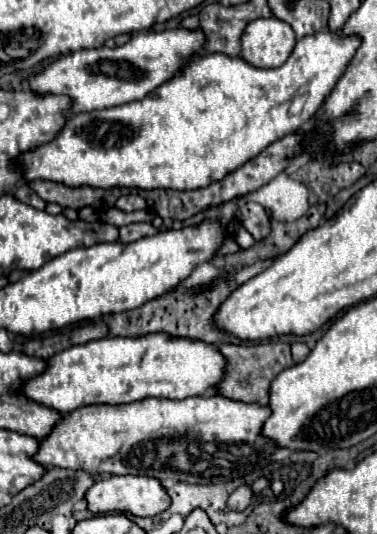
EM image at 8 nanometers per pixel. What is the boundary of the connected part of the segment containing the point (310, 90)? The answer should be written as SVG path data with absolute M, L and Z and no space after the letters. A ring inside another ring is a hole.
M322 30L314 36L300 38L290 58L280 68L272 70L256 68L240 56L196 54L182 66L180 74L152 90L142 100L68 116L54 140L18 156L22 180L50 180L70 188L206 188L208 184L220 182L224 176L236 172L236 168L242 168L248 160L268 148L268 144L274 144L276 140L306 126L308 120L318 114L324 98L336 86L358 46L360 40L356 36L340 36L338 32ZM300 94L308 94L308 100L302 114L292 116L288 112L290 102Z

